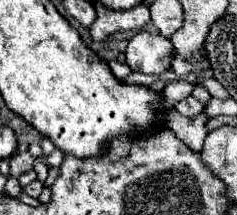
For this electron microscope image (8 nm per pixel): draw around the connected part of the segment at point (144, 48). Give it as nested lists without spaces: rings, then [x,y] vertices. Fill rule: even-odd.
[[[138,32],[126,48],[126,62],[132,70],[146,74],[166,72],[172,60],[166,60],[172,52],[172,42],[158,32]]]

